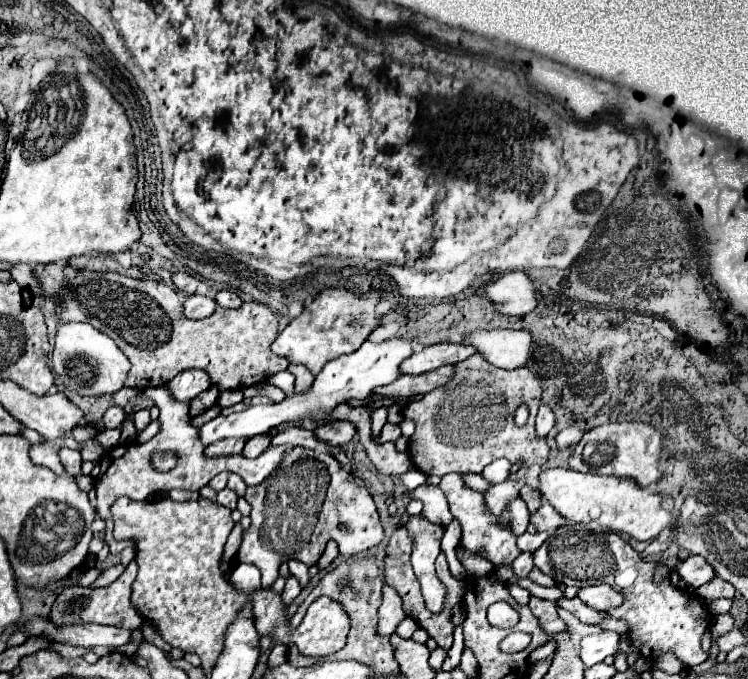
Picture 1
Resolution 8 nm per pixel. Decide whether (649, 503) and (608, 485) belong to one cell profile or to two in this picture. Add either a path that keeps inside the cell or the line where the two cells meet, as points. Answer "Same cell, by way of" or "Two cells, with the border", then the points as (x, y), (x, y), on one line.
Same cell, by way of (629, 496)

